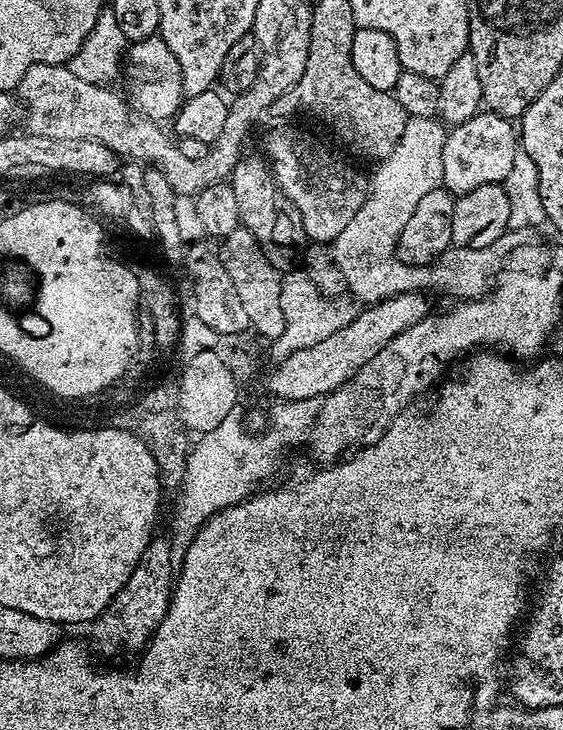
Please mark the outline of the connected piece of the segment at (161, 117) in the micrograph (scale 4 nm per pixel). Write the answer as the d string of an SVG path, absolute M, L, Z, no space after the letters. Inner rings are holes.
M158 34L145 40L134 40L127 45L122 57L123 95L133 112L142 114L147 120L171 121L174 106L182 100L180 70L174 54Z

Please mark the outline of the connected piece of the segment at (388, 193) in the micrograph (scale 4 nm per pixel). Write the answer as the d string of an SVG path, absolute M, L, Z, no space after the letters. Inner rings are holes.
M426 116L411 117L402 130L402 138L398 138L398 146L394 146L392 153L375 165L376 173L370 176L368 196L362 202L362 208L354 214L354 218L350 218L346 230L342 230L342 234L338 234L338 238L330 245L334 262L338 262L338 270L342 270L345 289L361 305L371 306L386 298L394 298L398 294L407 292L427 293L428 288L433 288L436 292L445 292L448 296L475 300L489 291L496 273L504 267L504 259L514 249L533 243L533 229L514 229L502 233L494 242L490 242L490 246L456 248L444 252L433 264L403 264L401 262L400 257L396 254L396 243L402 234L402 226L406 226L410 214L414 214L414 210L418 206L418 198L430 190L441 187L440 159L445 135L445 125L439 119Z

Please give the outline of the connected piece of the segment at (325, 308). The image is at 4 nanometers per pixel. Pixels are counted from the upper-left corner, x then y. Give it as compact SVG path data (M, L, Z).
M290 270L281 277L279 298L285 324L282 334L270 344L274 360L278 362L284 360L294 350L302 350L314 346L317 342L325 341L335 331L348 326L358 311L357 303L351 295L329 297L322 295L302 270Z

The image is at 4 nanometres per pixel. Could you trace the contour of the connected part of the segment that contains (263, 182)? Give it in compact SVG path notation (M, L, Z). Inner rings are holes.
M241 158L236 161L232 170L230 183L234 190L234 203L238 205L238 218L241 225L254 234L260 249L270 258L274 267L288 270L293 267L292 259L301 255L306 244L302 218L298 210L282 194L282 190L276 185L276 179L272 176L272 169L263 159L247 160Z

